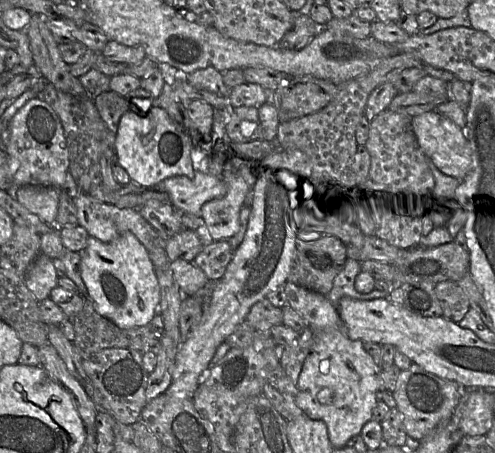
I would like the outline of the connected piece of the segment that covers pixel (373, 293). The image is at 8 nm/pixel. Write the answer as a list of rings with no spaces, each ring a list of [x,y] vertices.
[[[347,257],[342,269],[335,276],[333,287],[327,295],[327,299],[337,308],[341,298],[350,297],[360,300],[372,300],[376,298],[387,298],[388,292],[372,289],[368,293],[360,293],[354,287],[356,275],[361,271],[360,262]]]

